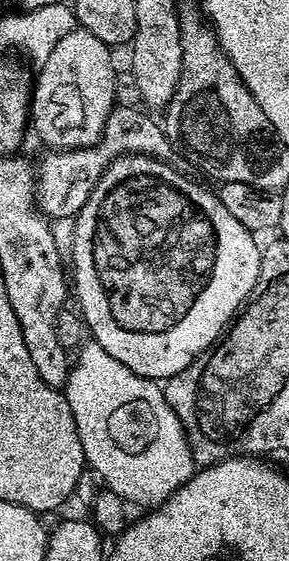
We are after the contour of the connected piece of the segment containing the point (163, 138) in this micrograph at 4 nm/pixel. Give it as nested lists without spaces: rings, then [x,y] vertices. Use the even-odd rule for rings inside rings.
[[[121,104],[114,106],[96,144],[81,149],[46,152],[47,155],[41,165],[39,163],[36,192],[38,209],[46,216],[74,218],[86,205],[86,201],[94,186],[97,185],[98,179],[102,177],[103,171],[117,157],[125,156],[128,153],[141,153],[147,154],[149,157],[157,157],[169,164],[176,162],[175,151],[171,145],[172,140],[162,124],[158,120],[156,122],[151,117],[153,115],[146,110],[143,112],[135,107]]]

